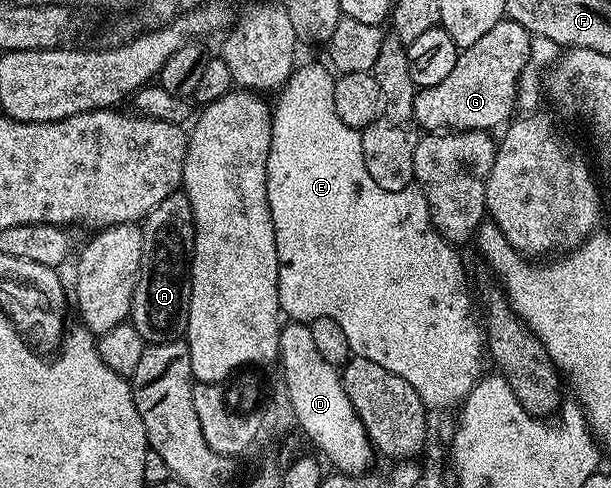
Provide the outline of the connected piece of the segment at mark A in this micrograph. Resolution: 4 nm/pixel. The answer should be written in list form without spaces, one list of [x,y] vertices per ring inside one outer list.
[[[178,189],[170,193],[151,213],[146,215],[140,224],[143,245],[141,246],[141,272],[137,275],[137,284],[133,294],[133,304],[129,310],[129,319],[133,327],[139,329],[139,337],[145,339],[146,344],[170,343],[172,339],[184,336],[185,327],[189,323],[189,294],[191,281],[189,280],[189,259],[195,229],[193,228],[193,214],[191,201],[184,190]]]

